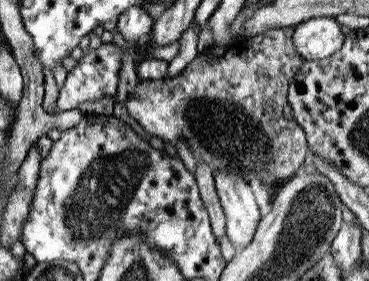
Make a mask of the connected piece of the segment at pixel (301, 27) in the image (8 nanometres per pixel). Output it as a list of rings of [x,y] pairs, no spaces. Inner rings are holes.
[[[333,17],[311,18],[294,27],[293,42],[305,61],[321,60],[335,54],[345,42],[342,25]]]

